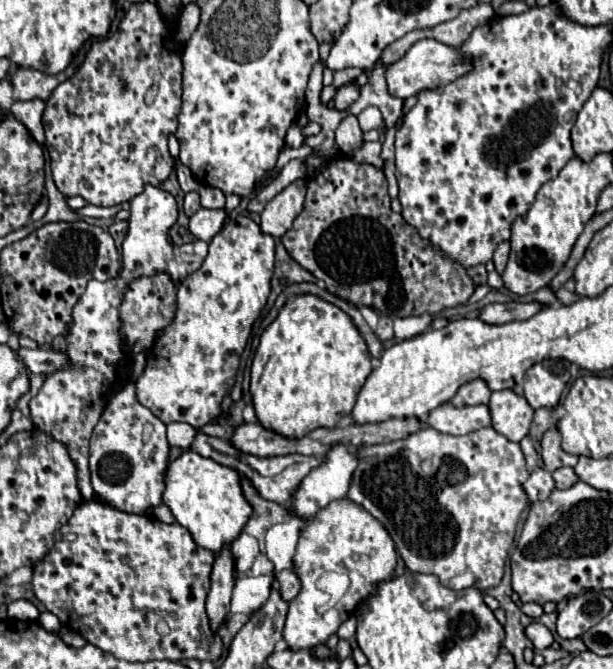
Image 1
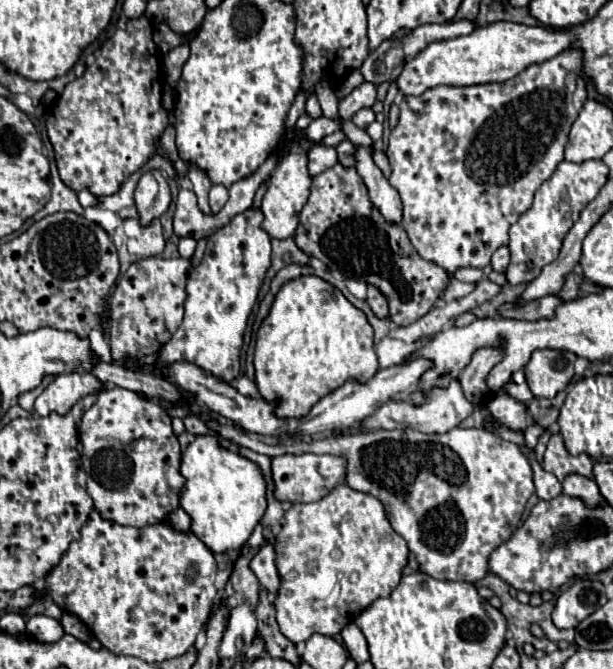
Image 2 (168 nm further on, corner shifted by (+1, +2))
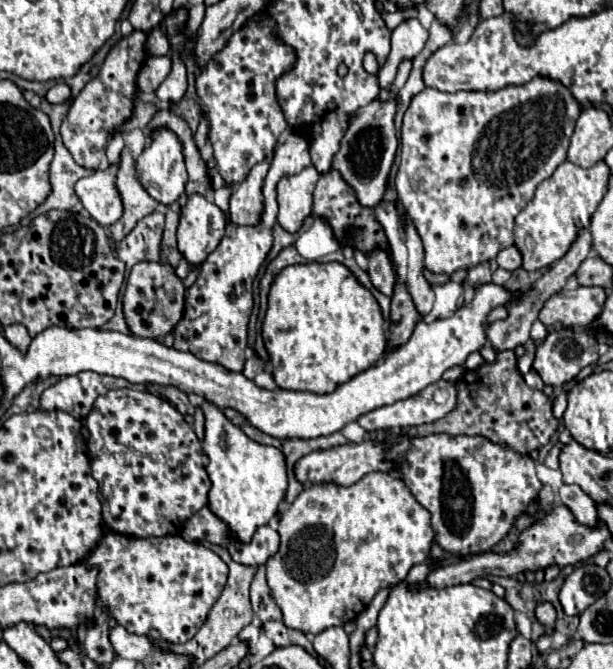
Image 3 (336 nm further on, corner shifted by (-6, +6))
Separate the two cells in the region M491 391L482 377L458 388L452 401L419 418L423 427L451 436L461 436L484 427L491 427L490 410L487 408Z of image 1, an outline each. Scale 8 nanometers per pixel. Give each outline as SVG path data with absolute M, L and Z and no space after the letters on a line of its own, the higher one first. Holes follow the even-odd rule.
M482 377L475 378L472 381L466 381L466 384L458 388L456 395L452 397L452 404L457 407L472 405L488 405L491 391Z
M451 401L419 418L423 427L451 436L461 436L484 427L491 427L490 410L487 405L457 407Z

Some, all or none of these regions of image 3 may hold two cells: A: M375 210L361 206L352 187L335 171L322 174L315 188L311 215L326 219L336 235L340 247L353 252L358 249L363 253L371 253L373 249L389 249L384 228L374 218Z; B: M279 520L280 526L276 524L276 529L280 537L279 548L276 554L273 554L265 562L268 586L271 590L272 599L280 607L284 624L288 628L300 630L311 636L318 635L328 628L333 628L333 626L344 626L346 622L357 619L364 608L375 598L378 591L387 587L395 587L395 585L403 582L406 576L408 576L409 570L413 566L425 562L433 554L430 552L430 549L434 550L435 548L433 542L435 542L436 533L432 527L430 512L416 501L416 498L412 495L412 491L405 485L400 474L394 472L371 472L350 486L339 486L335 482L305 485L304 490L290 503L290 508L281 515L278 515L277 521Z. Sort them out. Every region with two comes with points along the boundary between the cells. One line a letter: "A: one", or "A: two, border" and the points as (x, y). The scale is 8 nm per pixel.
A: one
B: one

